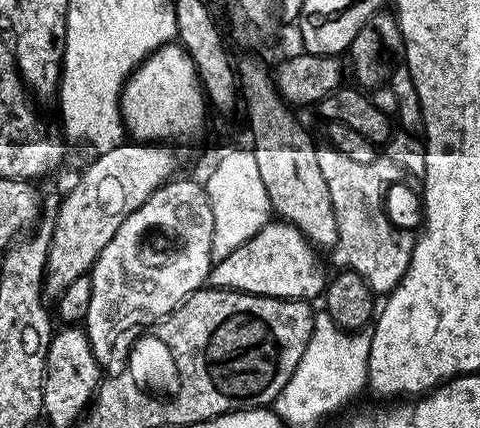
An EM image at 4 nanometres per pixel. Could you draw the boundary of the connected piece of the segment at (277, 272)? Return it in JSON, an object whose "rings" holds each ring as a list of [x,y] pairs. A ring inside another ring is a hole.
{"rings":[[[270,220],[246,243],[219,260],[209,271],[209,282],[218,290],[238,290],[268,298],[320,299],[325,293],[327,273],[317,259],[318,251],[284,220]]]}

